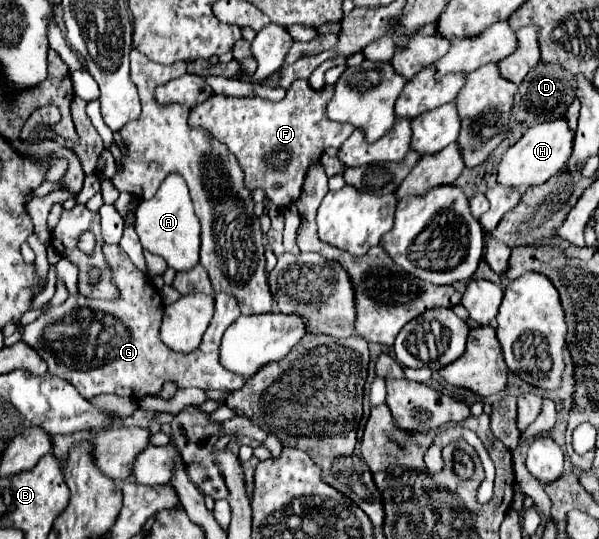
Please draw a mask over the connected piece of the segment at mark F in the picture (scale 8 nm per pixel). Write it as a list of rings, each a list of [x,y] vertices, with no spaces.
[[[298,78],[280,102],[258,96],[230,98],[212,94],[206,102],[192,108],[188,122],[208,130],[230,148],[246,174],[246,186],[250,190],[262,188],[278,208],[284,208],[300,196],[306,170],[320,160],[324,148],[338,148],[354,132],[354,126],[348,122],[330,122],[326,118],[326,102],[332,96],[334,86],[314,92],[308,80]]]

